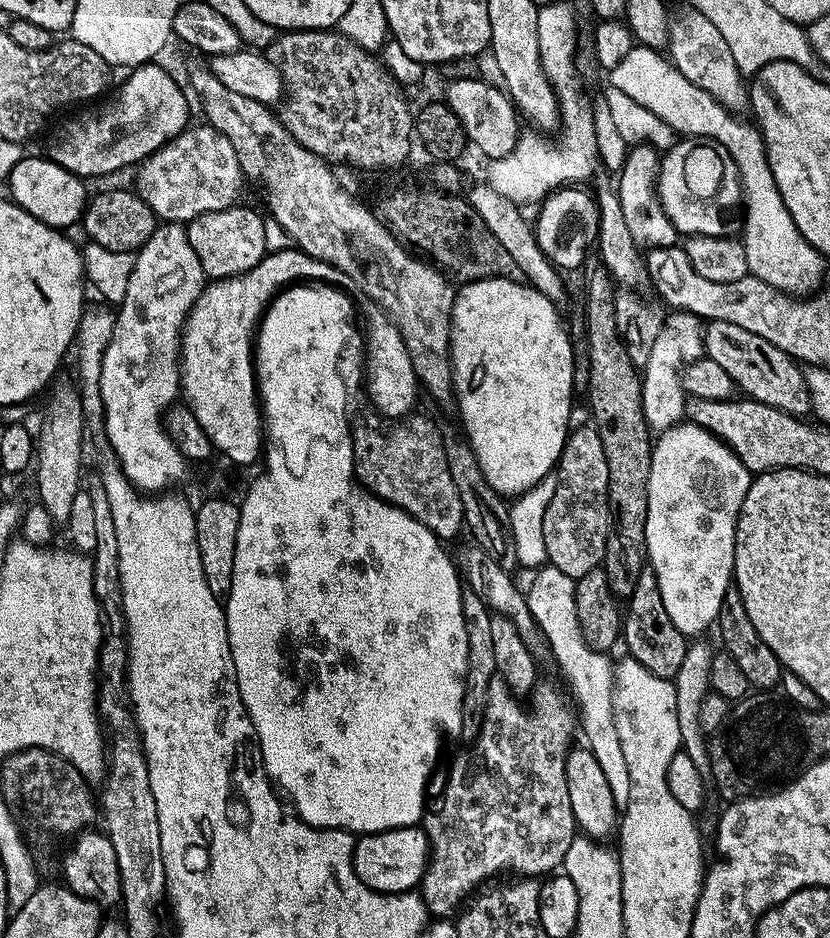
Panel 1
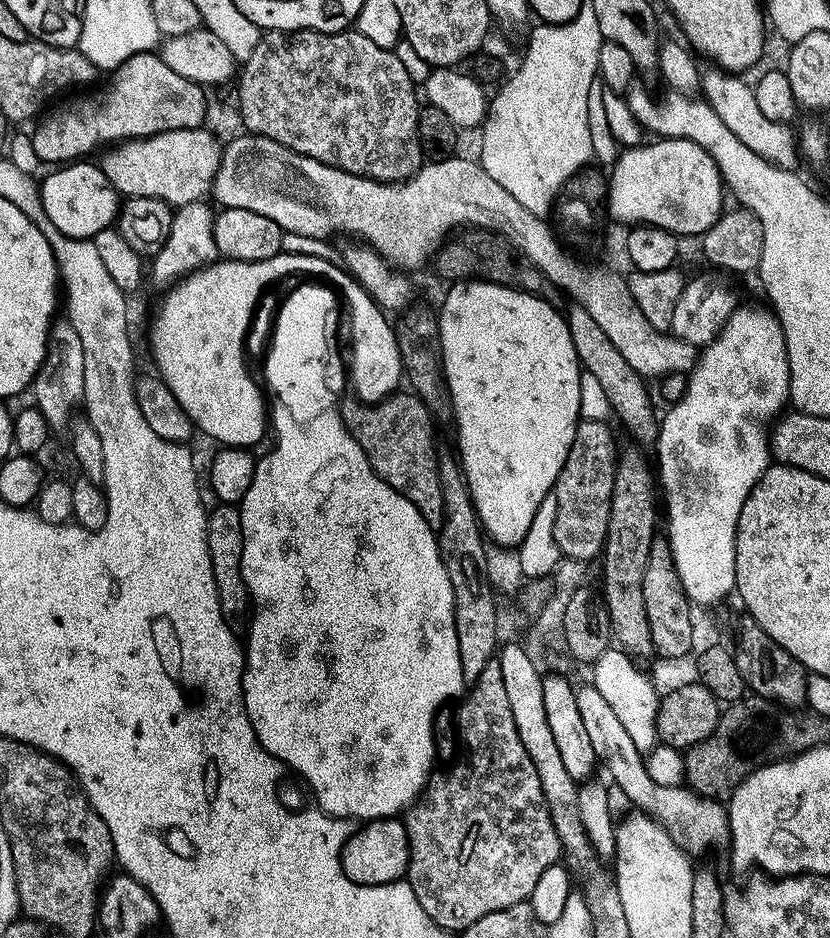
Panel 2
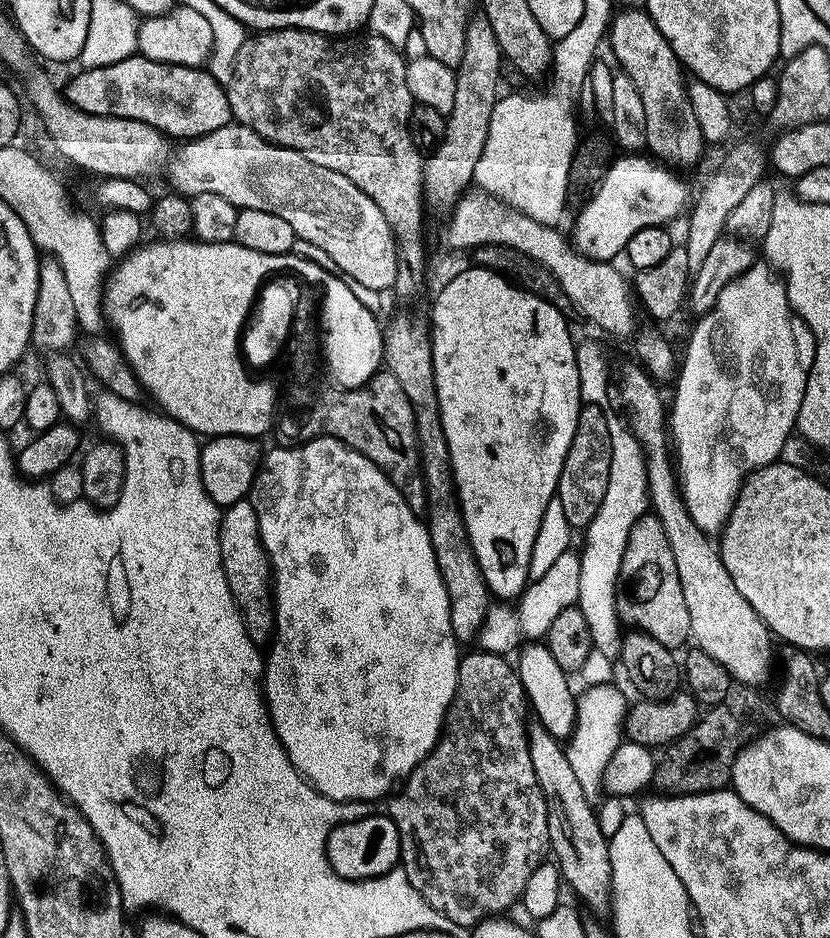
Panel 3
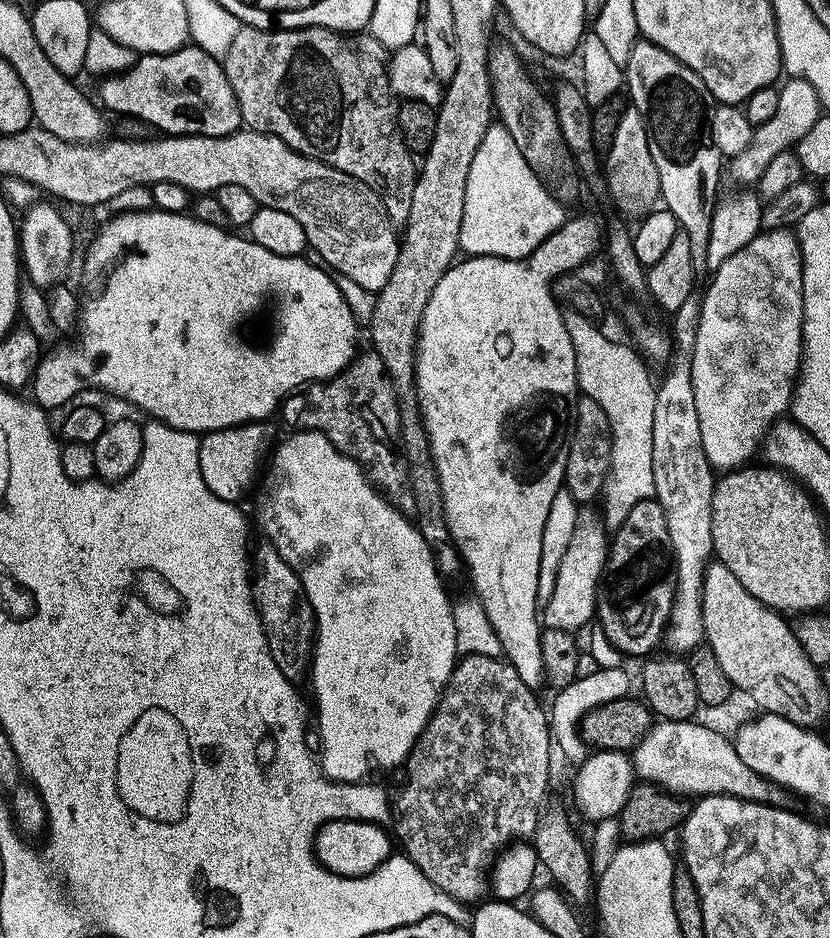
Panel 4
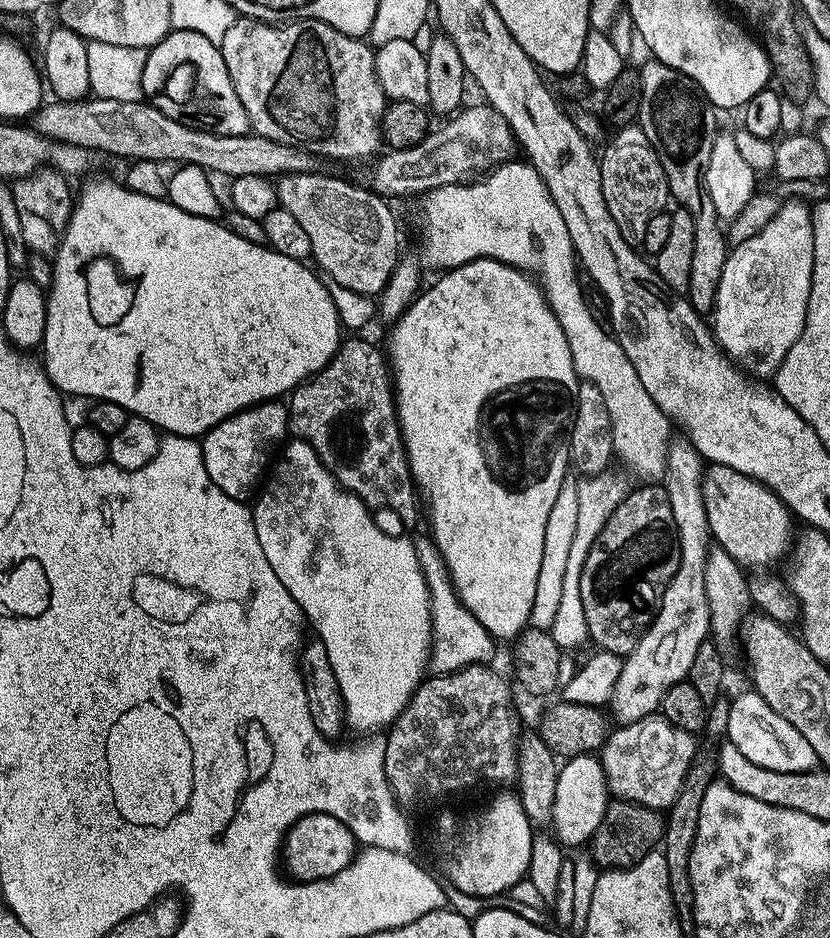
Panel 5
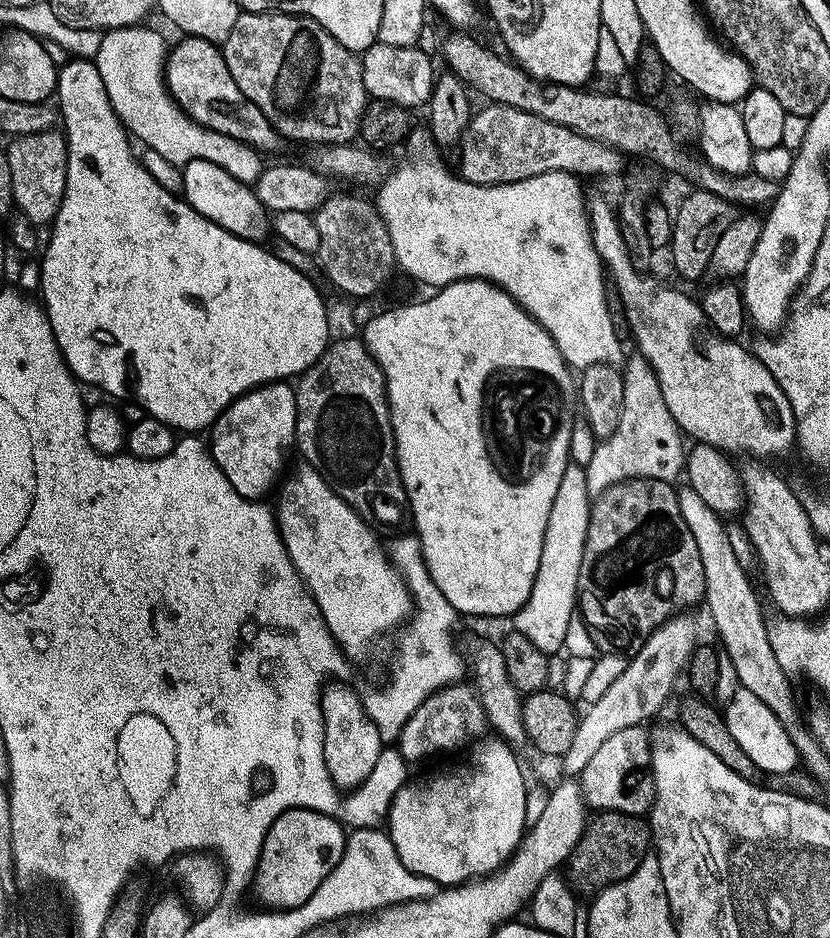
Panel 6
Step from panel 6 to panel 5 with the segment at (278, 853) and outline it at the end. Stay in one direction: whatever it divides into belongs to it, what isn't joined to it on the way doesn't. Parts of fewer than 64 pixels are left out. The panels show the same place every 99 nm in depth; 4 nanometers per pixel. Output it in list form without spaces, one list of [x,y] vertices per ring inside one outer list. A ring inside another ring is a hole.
[[[310,813],[309,816],[294,822],[291,829],[284,836],[282,845],[282,864],[286,869],[287,875],[296,882],[307,882],[310,880],[328,880],[338,874],[340,870],[345,870],[355,859],[358,851],[358,843],[353,833],[330,814]]]

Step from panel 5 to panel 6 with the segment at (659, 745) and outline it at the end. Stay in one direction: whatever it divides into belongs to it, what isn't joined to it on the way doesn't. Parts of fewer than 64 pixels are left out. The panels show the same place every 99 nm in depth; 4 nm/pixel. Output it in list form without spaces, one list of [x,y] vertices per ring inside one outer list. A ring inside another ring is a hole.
[[[634,725],[610,734],[610,738],[586,763],[584,772],[578,777],[578,783],[584,794],[584,803],[589,809],[644,816],[652,807],[652,741],[649,729],[646,729],[647,727]]]

